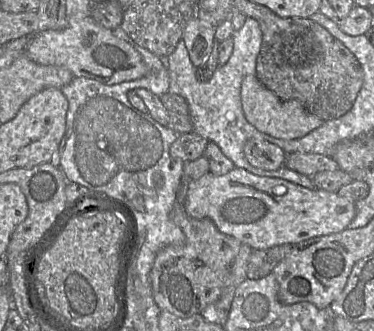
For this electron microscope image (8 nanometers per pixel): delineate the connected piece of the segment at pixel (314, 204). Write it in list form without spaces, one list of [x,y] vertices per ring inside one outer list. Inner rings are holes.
[[[237,168],[225,175],[216,176],[208,172],[197,180],[190,180],[184,207],[190,217],[211,220],[221,233],[237,239],[242,246],[249,246],[253,251],[297,245],[313,238],[341,233],[356,214],[355,203],[336,193],[307,189],[284,180],[257,177]]]

